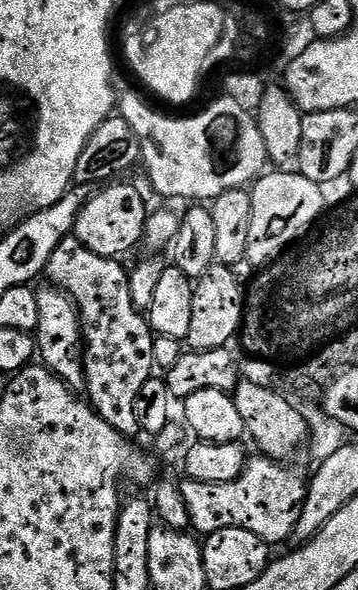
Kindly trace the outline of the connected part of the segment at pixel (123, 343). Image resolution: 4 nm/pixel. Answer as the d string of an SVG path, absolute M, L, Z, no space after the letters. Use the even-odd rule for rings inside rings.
M71 234L59 245L55 245L55 253L51 253L51 261L44 269L49 275L48 282L54 287L61 288L74 303L77 304L77 315L81 319L81 341L83 344L83 362L85 364L84 394L90 407L97 415L111 425L120 435L137 437L142 434L139 420L135 418L135 400L147 381L154 378L153 366L153 328L148 318L137 308L135 301L131 301L131 285L129 284L129 271L124 262L107 257L99 257L99 253L91 253L79 241L77 236Z

